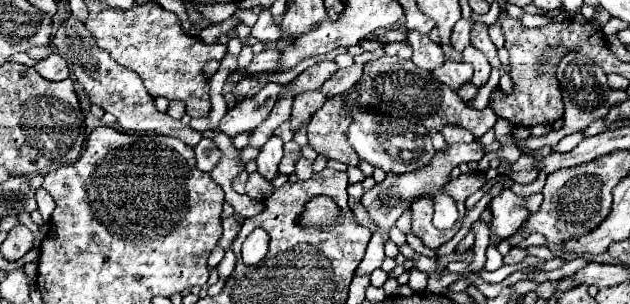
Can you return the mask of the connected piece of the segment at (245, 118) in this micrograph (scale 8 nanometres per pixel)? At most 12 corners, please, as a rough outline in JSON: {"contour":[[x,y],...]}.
{"contour":[[267,84],[215,126],[227,136],[257,128],[279,98],[280,84]]}

